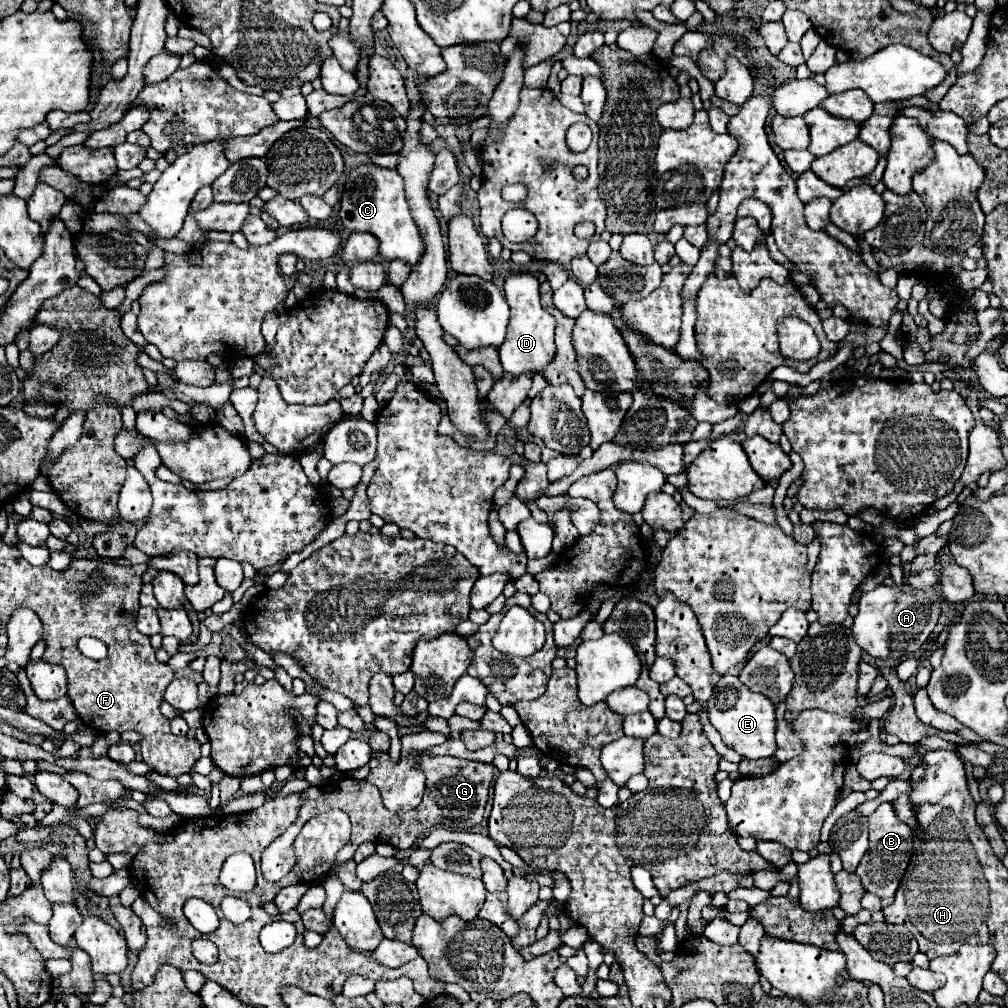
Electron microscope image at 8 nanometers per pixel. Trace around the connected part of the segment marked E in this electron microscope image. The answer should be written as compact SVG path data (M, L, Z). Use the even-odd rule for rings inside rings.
M724 674L714 686L714 694L706 708L710 714L710 724L720 732L722 742L728 748L736 750L740 756L748 760L774 756L776 752L776 740L774 740L776 706L772 700L766 700L762 694L750 692L750 688L740 684L738 676Z

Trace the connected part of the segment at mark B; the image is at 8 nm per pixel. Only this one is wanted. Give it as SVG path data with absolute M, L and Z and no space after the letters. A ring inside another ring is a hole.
M882 802L874 814L868 816L868 830L870 830L870 846L866 854L862 856L862 862L858 864L858 878L862 880L862 886L880 898L894 896L898 890L898 884L908 868L908 862L912 858L914 850L914 830L898 818L894 812L892 802Z

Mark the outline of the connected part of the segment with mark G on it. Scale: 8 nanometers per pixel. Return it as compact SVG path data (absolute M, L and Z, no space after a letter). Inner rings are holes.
M422 756L420 768L426 774L426 792L424 792L420 806L416 806L414 810L408 810L408 812L386 810L382 804L382 798L378 794L378 788L374 784L368 784L366 780L340 778L340 780L330 780L324 786L306 788L304 792L300 792L302 808L298 812L298 820L278 840L274 840L270 846L266 846L262 852L264 878L276 882L292 870L292 866L296 864L292 842L298 832L302 830L302 826L320 812L342 810L350 816L350 822L352 822L352 836L350 836L348 844L338 852L336 862L332 864L328 876L336 876L336 870L340 868L340 864L350 860L362 842L386 842L386 844L406 850L406 848L412 848L416 844L416 840L422 838L424 834L428 834L430 828L434 828L434 826L446 826L448 830L468 830L482 822L490 782L492 782L494 770L496 770L494 764L462 760L462 758L454 758L454 756ZM442 782L444 782L444 806L438 802L438 786L436 786Z

